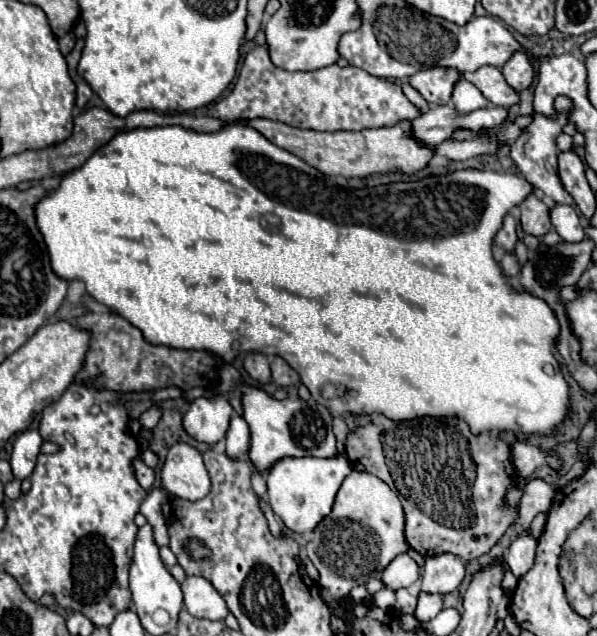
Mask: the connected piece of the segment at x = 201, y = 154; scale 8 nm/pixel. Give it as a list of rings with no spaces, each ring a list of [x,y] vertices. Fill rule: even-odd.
[[[227,124],[225,128],[221,128],[219,132],[211,132],[211,134],[199,134],[181,126],[157,126],[157,128],[137,128],[137,130],[129,130],[129,132],[121,132],[117,134],[109,144],[101,146],[81,168],[69,172],[63,176],[61,184],[57,190],[49,192],[35,208],[35,216],[37,216],[37,226],[45,238],[47,250],[49,250],[49,258],[51,258],[51,266],[53,272],[65,280],[83,280],[87,284],[87,294],[93,296],[97,302],[113,308],[117,314],[121,314],[125,320],[129,320],[133,326],[137,326],[145,340],[151,344],[165,344],[171,348],[185,348],[185,350],[207,350],[217,354],[223,360],[233,360],[241,348],[243,352],[261,352],[265,356],[281,356],[283,360],[287,360],[287,364],[301,376],[303,384],[309,388],[311,396],[329,408],[329,412],[333,416],[341,416],[345,412],[349,414],[371,414],[371,412],[381,412],[383,416],[391,418],[391,420],[413,420],[413,418],[423,418],[423,416],[459,416],[463,420],[467,420],[471,432],[475,432],[479,436],[479,432],[491,432],[491,430],[499,430],[499,432],[515,432],[515,434],[523,434],[523,436],[549,436],[557,430],[559,424],[563,424],[563,420],[569,416],[571,412],[571,402],[569,402],[569,384],[565,382],[563,374],[555,374],[555,376],[547,376],[543,372],[545,364],[553,364],[559,366],[557,356],[553,354],[557,336],[559,336],[559,322],[555,312],[551,312],[551,308],[547,306],[545,300],[539,300],[537,296],[531,296],[529,292],[523,290],[515,290],[513,286],[509,286],[501,266],[495,262],[491,246],[493,246],[493,238],[499,232],[505,214],[513,208],[519,206],[527,196],[531,194],[531,184],[517,174],[499,174],[499,172],[491,172],[491,170],[477,170],[477,168],[465,168],[465,170],[455,170],[451,174],[445,176],[427,176],[423,180],[411,180],[411,182],[393,182],[393,184],[385,184],[385,186],[375,186],[375,188],[359,188],[359,190],[343,190],[341,186],[331,186],[327,184],[327,176],[323,176],[319,170],[311,168],[307,162],[299,160],[297,156],[293,156],[291,152],[271,144],[265,136],[261,136],[257,130],[243,126],[243,124]],[[325,384],[339,384],[345,388],[343,398],[335,396],[335,398],[323,398],[323,386]]]

